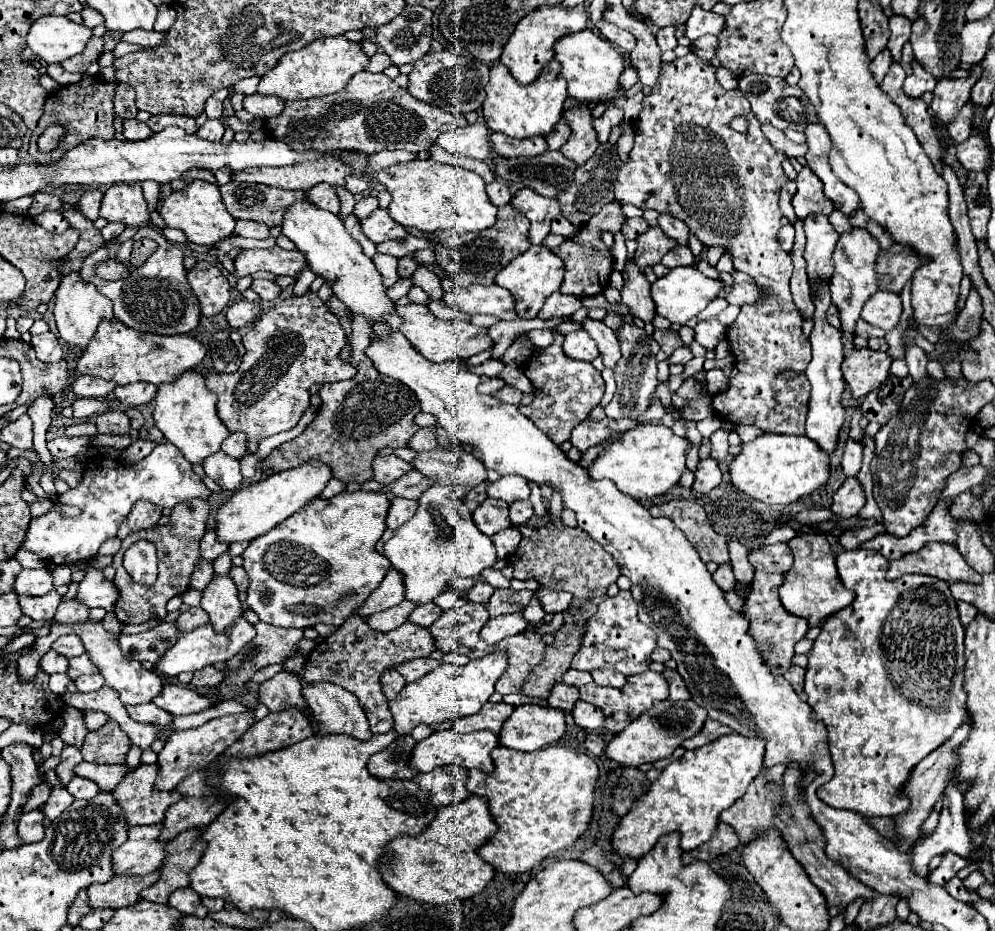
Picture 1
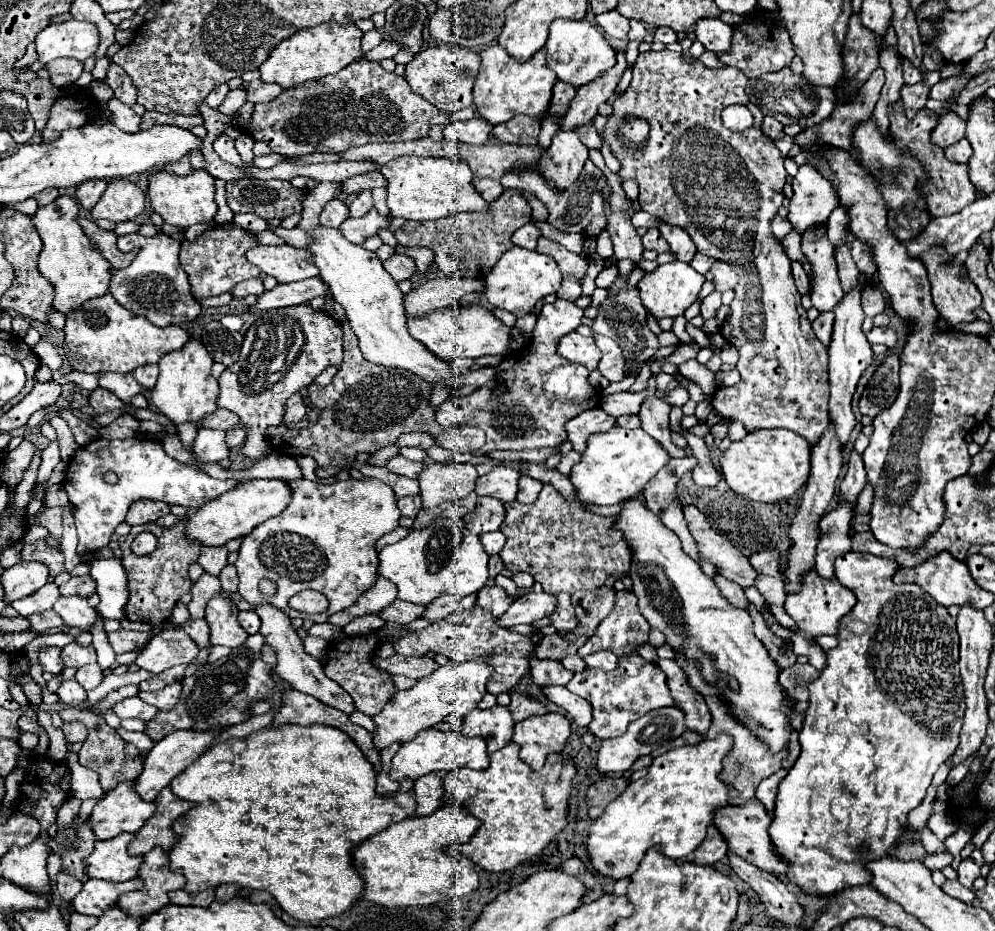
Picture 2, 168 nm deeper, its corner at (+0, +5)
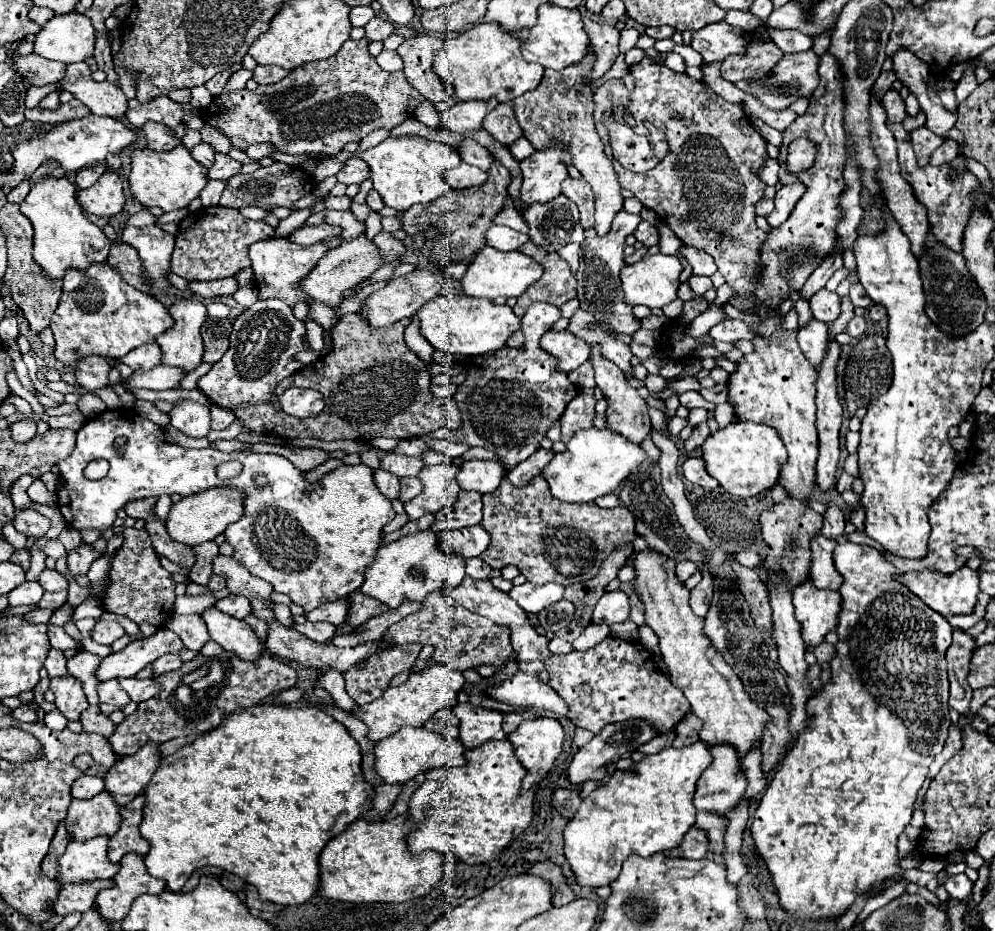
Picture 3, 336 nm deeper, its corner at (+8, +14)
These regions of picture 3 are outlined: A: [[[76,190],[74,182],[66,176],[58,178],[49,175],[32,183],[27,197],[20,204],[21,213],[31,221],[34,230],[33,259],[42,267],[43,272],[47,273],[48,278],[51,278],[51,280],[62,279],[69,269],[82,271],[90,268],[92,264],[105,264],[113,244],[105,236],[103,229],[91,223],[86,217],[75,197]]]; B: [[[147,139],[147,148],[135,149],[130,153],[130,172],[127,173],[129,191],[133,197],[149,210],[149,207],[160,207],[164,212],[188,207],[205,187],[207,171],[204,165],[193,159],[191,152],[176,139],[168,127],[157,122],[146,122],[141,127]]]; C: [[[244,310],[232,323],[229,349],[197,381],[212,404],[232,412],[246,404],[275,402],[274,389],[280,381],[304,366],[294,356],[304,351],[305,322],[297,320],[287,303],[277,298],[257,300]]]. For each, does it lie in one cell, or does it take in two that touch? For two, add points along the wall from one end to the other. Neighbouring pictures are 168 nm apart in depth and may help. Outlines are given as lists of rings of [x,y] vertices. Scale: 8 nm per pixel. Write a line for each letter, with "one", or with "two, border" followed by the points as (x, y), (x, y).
A: one
B: two, border (181, 144), (177, 144), (169, 150), (152, 150), (147, 148)
C: one

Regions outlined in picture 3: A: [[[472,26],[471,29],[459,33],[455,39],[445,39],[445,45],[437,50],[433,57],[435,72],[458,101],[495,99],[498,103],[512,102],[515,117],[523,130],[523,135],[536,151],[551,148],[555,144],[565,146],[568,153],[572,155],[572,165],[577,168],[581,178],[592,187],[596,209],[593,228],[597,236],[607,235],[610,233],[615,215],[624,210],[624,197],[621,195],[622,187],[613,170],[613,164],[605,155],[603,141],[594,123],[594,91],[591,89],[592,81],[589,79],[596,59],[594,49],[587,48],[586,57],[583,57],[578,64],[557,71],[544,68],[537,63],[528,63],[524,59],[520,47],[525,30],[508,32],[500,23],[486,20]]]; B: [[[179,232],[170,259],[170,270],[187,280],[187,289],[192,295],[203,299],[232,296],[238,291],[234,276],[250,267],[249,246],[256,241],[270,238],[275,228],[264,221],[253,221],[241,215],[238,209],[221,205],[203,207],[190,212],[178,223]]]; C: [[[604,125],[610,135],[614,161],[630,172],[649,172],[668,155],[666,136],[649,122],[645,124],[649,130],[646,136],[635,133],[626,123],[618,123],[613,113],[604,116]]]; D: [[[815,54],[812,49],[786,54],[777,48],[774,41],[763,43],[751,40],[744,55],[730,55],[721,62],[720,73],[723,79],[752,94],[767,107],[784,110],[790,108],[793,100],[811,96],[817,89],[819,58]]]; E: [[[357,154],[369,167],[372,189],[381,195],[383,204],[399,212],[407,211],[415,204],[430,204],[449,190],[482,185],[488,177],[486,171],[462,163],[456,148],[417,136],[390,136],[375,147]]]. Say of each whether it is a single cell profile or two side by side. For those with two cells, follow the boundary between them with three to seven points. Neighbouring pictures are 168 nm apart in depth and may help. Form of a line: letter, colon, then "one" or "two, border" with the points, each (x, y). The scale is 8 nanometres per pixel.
A: two, border (544, 68), (538, 85), (511, 101)
B: two, border (233, 278), (223, 277), (212, 280), (189, 280), (187, 282)
C: one
D: two, border (785, 53), (765, 79), (750, 81), (741, 79), (734, 83)
E: two, border (461, 163), (449, 168), (443, 174), (444, 181), (450, 189)

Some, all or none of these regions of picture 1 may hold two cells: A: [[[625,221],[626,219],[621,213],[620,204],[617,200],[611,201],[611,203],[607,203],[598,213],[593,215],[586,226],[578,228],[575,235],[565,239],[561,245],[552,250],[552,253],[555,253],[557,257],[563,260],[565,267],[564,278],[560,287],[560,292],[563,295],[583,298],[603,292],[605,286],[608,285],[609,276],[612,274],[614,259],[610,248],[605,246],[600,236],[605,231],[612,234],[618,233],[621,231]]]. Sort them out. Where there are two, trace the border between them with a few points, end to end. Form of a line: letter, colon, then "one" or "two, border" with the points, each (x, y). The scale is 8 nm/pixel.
A: one

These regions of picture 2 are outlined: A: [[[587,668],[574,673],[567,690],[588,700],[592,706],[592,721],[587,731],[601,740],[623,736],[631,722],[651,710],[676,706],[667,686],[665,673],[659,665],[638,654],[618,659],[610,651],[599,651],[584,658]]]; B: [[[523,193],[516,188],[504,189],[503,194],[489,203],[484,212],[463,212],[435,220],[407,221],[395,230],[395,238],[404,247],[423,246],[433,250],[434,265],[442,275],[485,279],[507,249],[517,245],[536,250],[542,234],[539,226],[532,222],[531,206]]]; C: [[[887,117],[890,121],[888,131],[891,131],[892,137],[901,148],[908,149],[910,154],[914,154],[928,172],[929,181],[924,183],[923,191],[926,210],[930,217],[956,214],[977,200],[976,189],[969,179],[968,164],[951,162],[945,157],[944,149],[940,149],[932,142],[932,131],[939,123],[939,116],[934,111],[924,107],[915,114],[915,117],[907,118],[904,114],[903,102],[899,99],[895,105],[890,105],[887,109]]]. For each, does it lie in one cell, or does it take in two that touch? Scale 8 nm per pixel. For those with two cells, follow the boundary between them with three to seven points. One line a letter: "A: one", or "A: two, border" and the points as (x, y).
A: two, border (619, 659), (615, 667), (610, 671), (587, 667)
B: two, border (531, 221), (519, 227), (511, 235), (510, 239), (515, 244)
C: one

